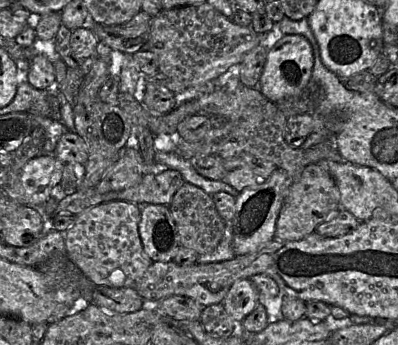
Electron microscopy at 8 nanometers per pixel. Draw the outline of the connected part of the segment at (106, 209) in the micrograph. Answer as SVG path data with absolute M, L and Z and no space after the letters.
M126 201L103 203L86 212L75 215L74 224L64 232L66 254L94 287L134 288L136 281L144 275L153 263L145 253L140 238L140 219L141 207Z

